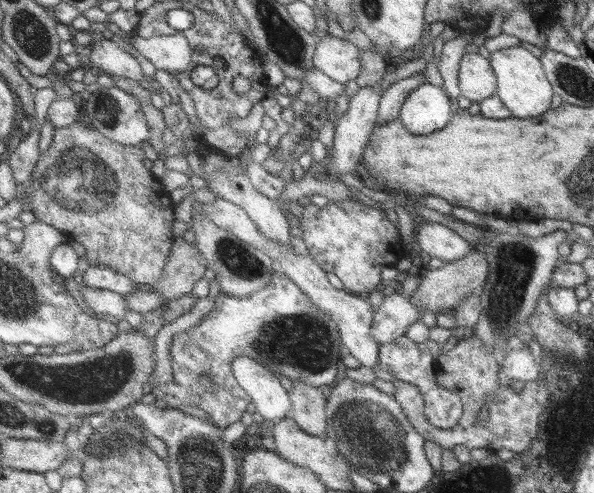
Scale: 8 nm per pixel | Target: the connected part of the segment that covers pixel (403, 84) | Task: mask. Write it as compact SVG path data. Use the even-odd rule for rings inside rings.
M415 74L411 77L398 80L391 88L386 90L380 108L379 124L389 124L398 119L400 108L407 98L407 95L420 84L427 83L424 75Z

